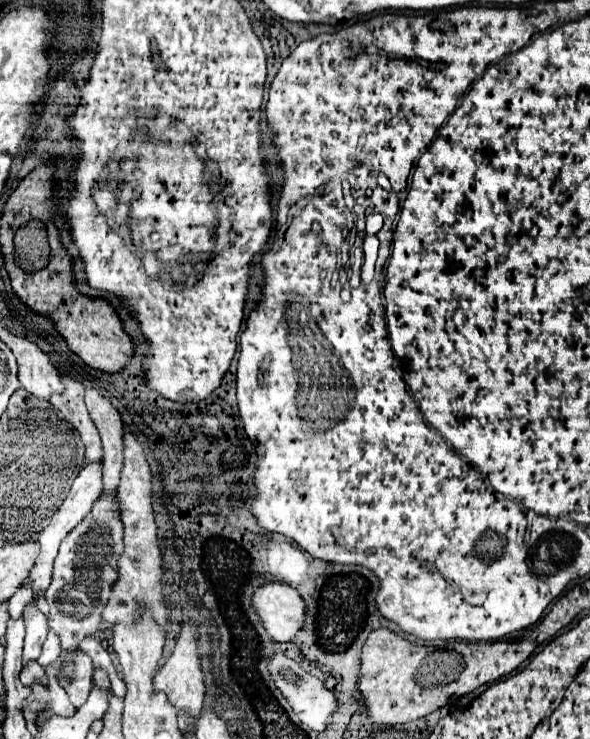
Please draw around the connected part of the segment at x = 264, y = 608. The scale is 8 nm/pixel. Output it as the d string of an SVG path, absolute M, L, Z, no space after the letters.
M285 581L259 585L251 597L251 605L259 613L265 631L277 643L293 641L305 619L301 595Z

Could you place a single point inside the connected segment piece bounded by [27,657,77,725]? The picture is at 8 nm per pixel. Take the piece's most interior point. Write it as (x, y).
(53, 694)

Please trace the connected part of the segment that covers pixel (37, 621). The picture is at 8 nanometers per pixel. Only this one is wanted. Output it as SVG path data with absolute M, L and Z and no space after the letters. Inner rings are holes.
M29 603L23 611L27 635L25 635L25 647L23 647L23 665L29 661L37 661L41 655L43 641L47 637L47 619L45 615L37 609L35 603Z

